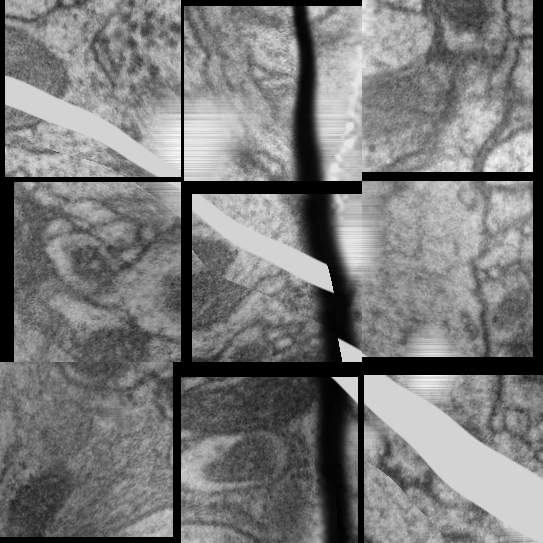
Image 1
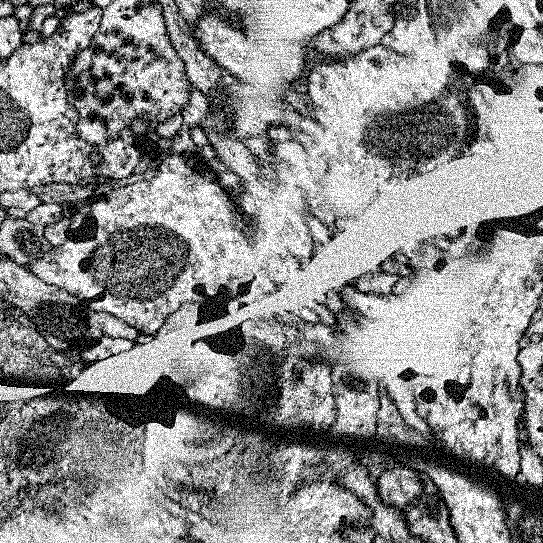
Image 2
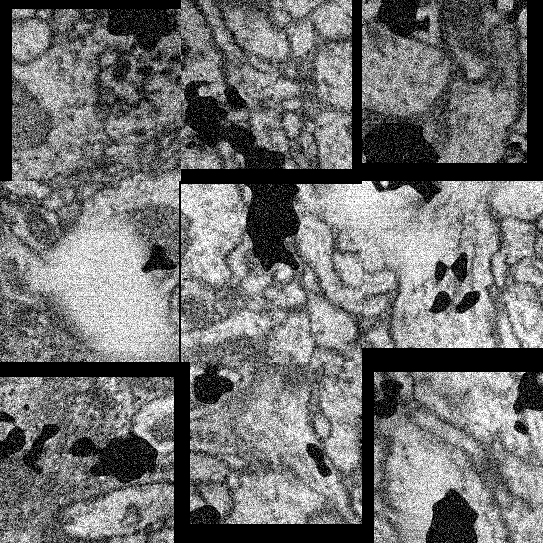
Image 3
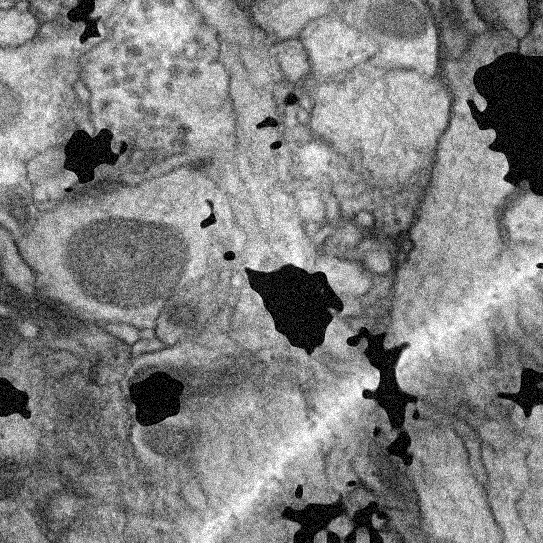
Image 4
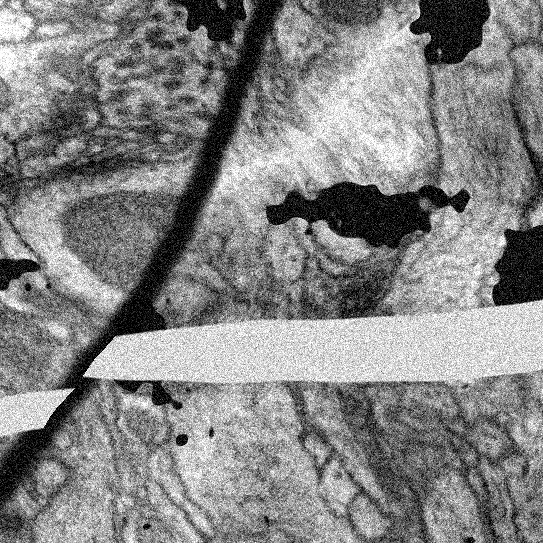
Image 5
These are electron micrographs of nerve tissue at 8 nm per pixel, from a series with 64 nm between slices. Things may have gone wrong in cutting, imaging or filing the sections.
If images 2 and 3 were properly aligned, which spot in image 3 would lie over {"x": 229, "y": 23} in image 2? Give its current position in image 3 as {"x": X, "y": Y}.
{"x": 260, "y": 13}

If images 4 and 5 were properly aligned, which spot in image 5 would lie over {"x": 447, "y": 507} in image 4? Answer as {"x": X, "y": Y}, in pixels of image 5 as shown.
{"x": 447, "y": 518}

